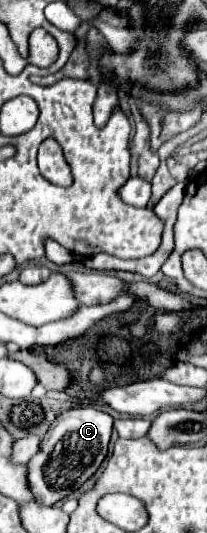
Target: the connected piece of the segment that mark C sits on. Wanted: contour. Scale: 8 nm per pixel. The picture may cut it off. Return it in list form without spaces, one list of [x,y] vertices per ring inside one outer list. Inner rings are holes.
[[[73,408],[55,418],[55,422],[51,424],[51,428],[47,430],[47,434],[43,436],[43,440],[39,444],[39,452],[27,464],[27,486],[29,486],[29,490],[33,490],[37,504],[53,506],[55,502],[63,500],[71,492],[79,490],[79,486],[97,472],[97,468],[101,466],[101,462],[107,456],[111,428],[113,428],[113,418],[99,408]]]

